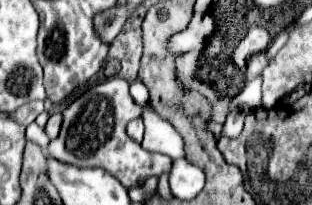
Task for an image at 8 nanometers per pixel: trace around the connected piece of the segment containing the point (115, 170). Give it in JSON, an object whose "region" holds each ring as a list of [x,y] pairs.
{"region":[[[112,61],[106,63],[104,75],[110,77],[94,87],[90,87],[86,93],[82,93],[78,99],[74,99],[64,111],[62,111],[62,129],[56,139],[50,141],[46,147],[52,157],[58,161],[80,165],[80,167],[102,167],[124,187],[136,187],[140,179],[148,179],[152,175],[170,173],[172,159],[160,153],[144,151],[140,143],[132,141],[126,135],[126,125],[132,119],[138,119],[142,115],[142,107],[134,103],[128,91],[128,81],[122,77],[112,77],[116,71],[112,71]]]}

